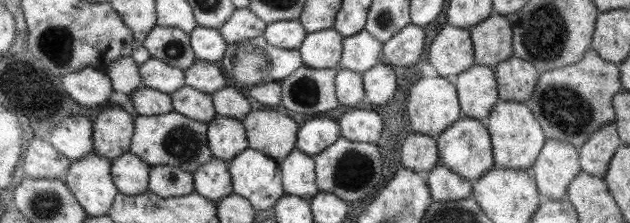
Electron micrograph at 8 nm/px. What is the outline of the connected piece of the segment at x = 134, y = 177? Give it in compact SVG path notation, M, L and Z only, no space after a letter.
M132 152L112 161L114 182L120 193L139 196L149 191L150 163Z

